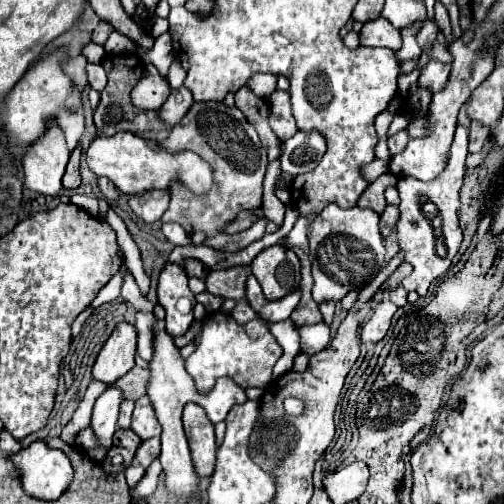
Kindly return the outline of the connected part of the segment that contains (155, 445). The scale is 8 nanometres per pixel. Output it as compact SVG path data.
M159 437L147 439L147 441L143 441L143 443L139 445L139 449L137 449L137 453L135 453L135 459L137 459L143 467L149 467L151 461L153 461L155 457L159 457L159 449L161 449Z

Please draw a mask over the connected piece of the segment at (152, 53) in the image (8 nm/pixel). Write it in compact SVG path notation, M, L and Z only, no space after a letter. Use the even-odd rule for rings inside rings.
M163 33L159 39L155 39L155 45L153 49L149 49L149 53L141 53L143 61L145 63L153 63L161 77L167 77L167 71L169 71L169 65L173 61L173 49L171 49L171 35L169 33Z

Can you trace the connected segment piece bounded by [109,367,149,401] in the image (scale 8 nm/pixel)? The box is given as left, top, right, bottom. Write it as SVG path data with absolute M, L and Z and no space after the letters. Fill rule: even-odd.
M133 367L125 377L121 377L115 383L111 383L109 387L123 389L123 399L137 401L139 397L145 395L147 381L149 381L149 369L147 367Z

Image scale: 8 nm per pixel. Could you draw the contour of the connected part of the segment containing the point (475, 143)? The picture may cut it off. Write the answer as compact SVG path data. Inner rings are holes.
M471 121L471 127L469 127L469 151L471 153L477 153L481 151L485 139L491 135L491 129L489 127L483 127L479 121Z

